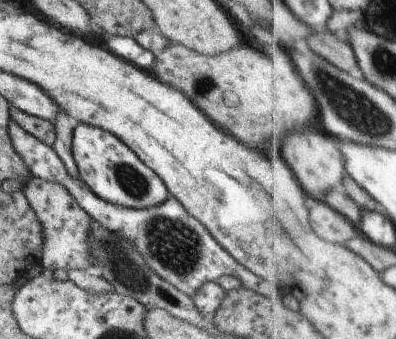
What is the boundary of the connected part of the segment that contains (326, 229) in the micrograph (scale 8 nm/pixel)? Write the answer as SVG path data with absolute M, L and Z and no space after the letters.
M309 198L309 212L311 212L313 230L325 240L345 244L349 238L353 238L359 232L359 228L344 214L339 214L331 206L327 206L325 201Z

